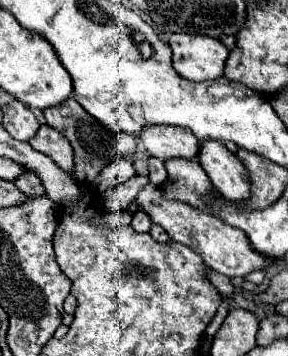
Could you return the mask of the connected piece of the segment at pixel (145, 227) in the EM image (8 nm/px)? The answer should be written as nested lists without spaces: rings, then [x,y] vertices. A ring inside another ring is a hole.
[[[135,212],[133,220],[131,220],[131,228],[135,228],[135,232],[149,232],[151,228],[151,220],[147,220],[145,212]]]

